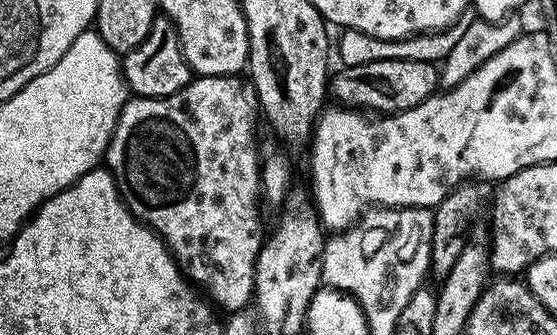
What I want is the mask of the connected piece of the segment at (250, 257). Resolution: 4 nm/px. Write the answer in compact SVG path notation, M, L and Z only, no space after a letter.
M199 75L191 78L190 84L180 89L174 95L160 97L159 99L127 98L122 112L114 121L110 131L110 144L106 147L104 166L112 173L114 183L118 186L118 193L126 202L127 209L132 212L135 219L151 227L169 247L171 255L178 262L182 274L190 280L195 288L204 292L205 298L215 308L223 307L226 313L245 311L251 306L254 297L254 274L256 261L264 242L264 231L258 224L258 199L260 200L260 155L258 147L254 144L254 122L260 119L258 94L254 92L254 84L238 75Z

